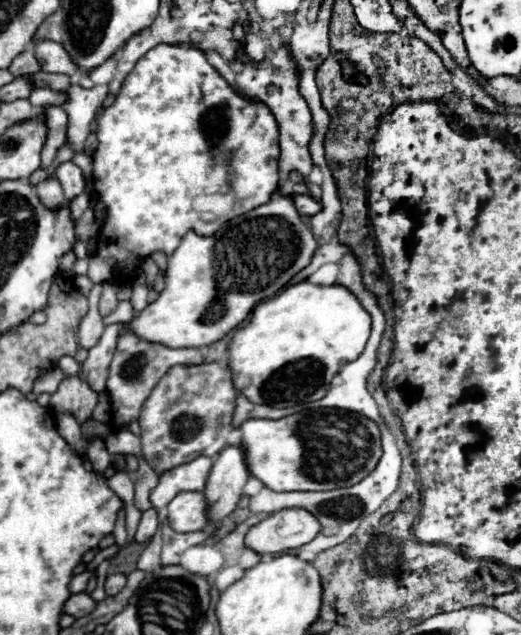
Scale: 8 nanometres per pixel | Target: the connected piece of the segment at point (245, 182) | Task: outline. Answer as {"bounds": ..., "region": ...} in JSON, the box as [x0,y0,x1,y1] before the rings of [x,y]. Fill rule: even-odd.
{"bounds":[88,44,280,282],"region":[[[158,44],[152,50],[148,50],[138,64],[134,66],[134,70],[126,76],[116,100],[112,106],[108,106],[102,116],[98,118],[98,128],[96,128],[96,136],[98,136],[98,148],[94,152],[94,188],[100,196],[100,200],[106,204],[106,212],[108,218],[102,224],[100,230],[100,238],[98,238],[98,250],[96,256],[90,258],[90,268],[88,268],[88,278],[92,282],[104,282],[104,280],[112,280],[112,274],[132,274],[136,270],[136,260],[144,260],[148,254],[152,254],[154,250],[160,250],[164,254],[172,254],[172,250],[176,250],[176,246],[180,244],[182,236],[188,230],[196,230],[198,234],[214,234],[216,232],[216,216],[214,214],[204,214],[200,216],[200,212],[194,210],[192,202],[196,196],[200,194],[228,194],[230,190],[234,190],[236,198],[234,198],[234,216],[244,214],[260,204],[266,204],[270,200],[270,194],[276,190],[276,180],[278,180],[278,156],[280,156],[280,146],[278,146],[278,124],[276,118],[272,116],[272,112],[268,110],[266,104],[258,102],[258,100],[250,100],[240,96],[220,74],[218,70],[206,60],[204,52],[200,48],[194,46],[182,46],[182,44]],[[240,146],[252,146],[252,150],[264,150],[264,154],[272,154],[272,158],[232,158],[232,150],[240,150]]]}

